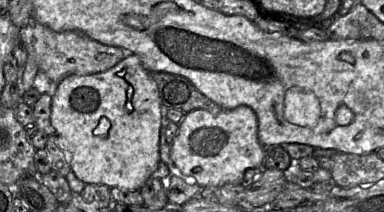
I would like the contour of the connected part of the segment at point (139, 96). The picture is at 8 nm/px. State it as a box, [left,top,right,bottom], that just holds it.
[50,54,162,191]

